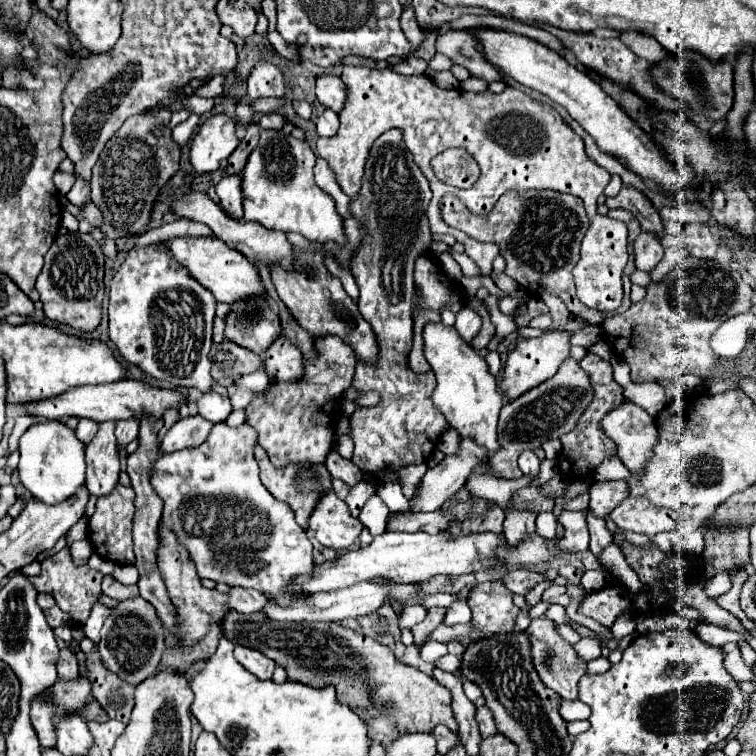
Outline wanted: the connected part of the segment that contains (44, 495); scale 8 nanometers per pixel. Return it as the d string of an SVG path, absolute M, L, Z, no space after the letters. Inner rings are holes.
M58 420L32 424L20 438L20 482L46 504L56 504L70 498L84 484L84 444L76 438L74 430Z

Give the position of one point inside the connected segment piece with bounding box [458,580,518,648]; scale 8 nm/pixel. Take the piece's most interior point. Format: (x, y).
(493, 612)

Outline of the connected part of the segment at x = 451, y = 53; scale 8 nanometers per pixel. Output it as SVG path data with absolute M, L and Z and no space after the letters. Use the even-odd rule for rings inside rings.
M448 30L438 36L436 52L448 56L454 64L464 66L470 70L472 76L482 78L486 82L500 80L500 72L484 60L482 52L476 50L476 38L468 30Z

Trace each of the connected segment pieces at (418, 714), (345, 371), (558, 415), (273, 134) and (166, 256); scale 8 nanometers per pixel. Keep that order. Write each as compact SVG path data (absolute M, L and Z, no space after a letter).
M232 612L222 624L230 642L264 652L286 670L286 680L308 684L312 688L324 688L326 684L334 686L338 700L362 716L370 740L384 744L412 732L430 734L438 724L444 724L452 732L458 730L450 706L452 694L438 684L436 678L398 662L390 648L340 626L338 622L272 622L262 616L262 612L250 616Z
M314 336L312 338L314 340L314 350L316 350L316 358L314 360L302 360L304 362L304 376L302 376L302 380L296 380L296 382L272 382L260 396L256 396L244 410L246 410L246 424L250 424L256 432L258 432L258 444L268 452L268 458L270 458L270 462L276 466L276 468L284 468L284 466L288 466L288 464L300 464L300 462L310 462L310 464L324 464L326 462L326 456L332 452L332 448L334 448L334 444L336 444L336 432L334 432L334 426L332 426L332 422L334 422L334 418L336 418L336 414L338 414L338 410L340 410L340 402L342 402L342 396L344 396L344 392L352 386L352 378L354 378L354 366L356 366L356 356L354 356L354 350L350 348L350 346L346 346L338 336Z
M568 356L552 378L528 390L520 398L506 402L502 406L500 424L498 424L498 438L502 440L502 450L490 456L490 466L494 474L500 478L520 478L522 472L516 462L518 456L524 450L540 448L544 440L554 440L570 432L576 426L578 418L586 412L592 398L594 398L594 390L590 384L590 376L580 368L580 364L572 356Z
M262 130L260 142L242 170L244 220L258 222L270 230L298 232L310 242L344 242L342 218L334 212L334 200L318 192L312 178L312 160L316 154L304 140L296 140L282 130Z
M150 244L150 246L136 246L128 252L126 260L122 262L120 270L114 274L112 282L110 282L110 302L108 302L108 338L116 344L116 348L120 350L122 358L128 360L130 364L138 366L142 372L146 372L148 376L156 378L156 380L164 380L168 382L172 388L184 388L184 390L198 390L198 392L210 392L212 386L212 376L210 376L210 360L208 360L208 352L212 346L212 320L214 320L214 310L216 310L216 300L212 296L210 290L202 288L196 280L190 280L190 276L186 276L186 272L182 272L182 268L178 268L178 264L174 264L174 258L170 256L170 252L162 246L162 244Z

